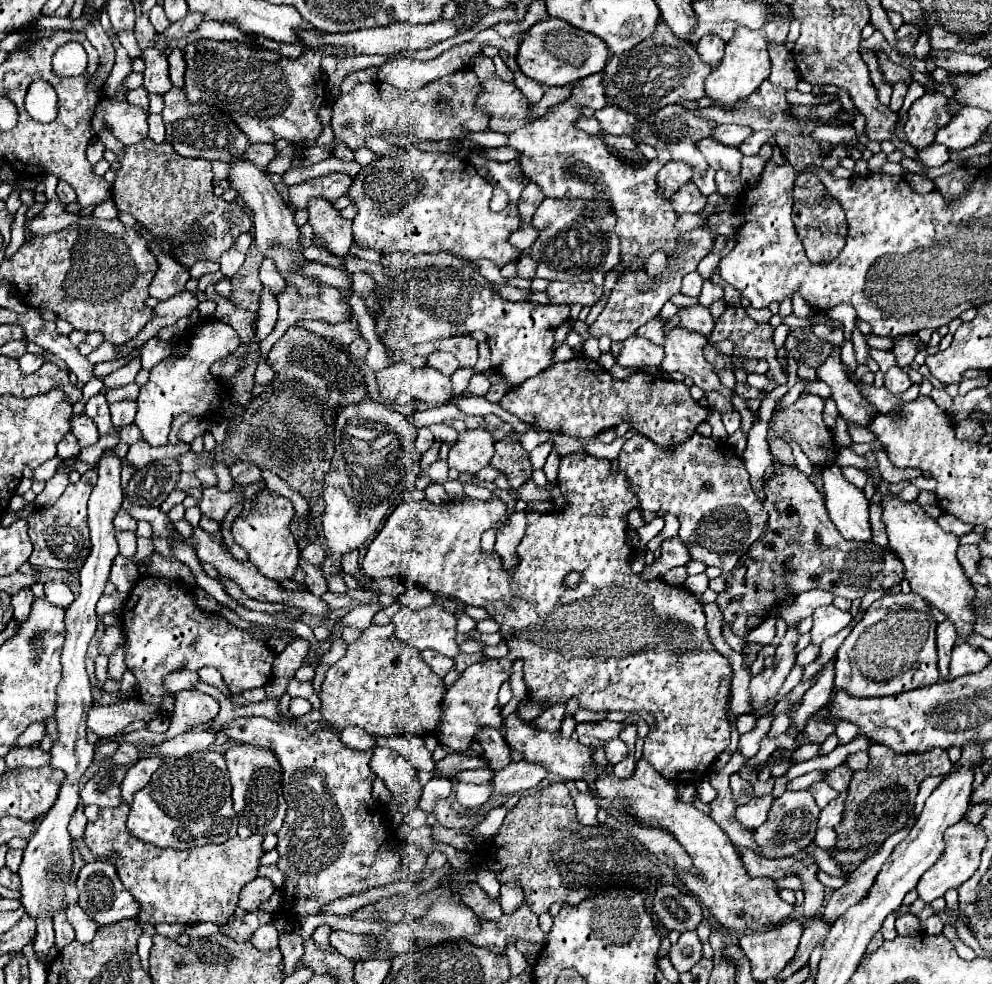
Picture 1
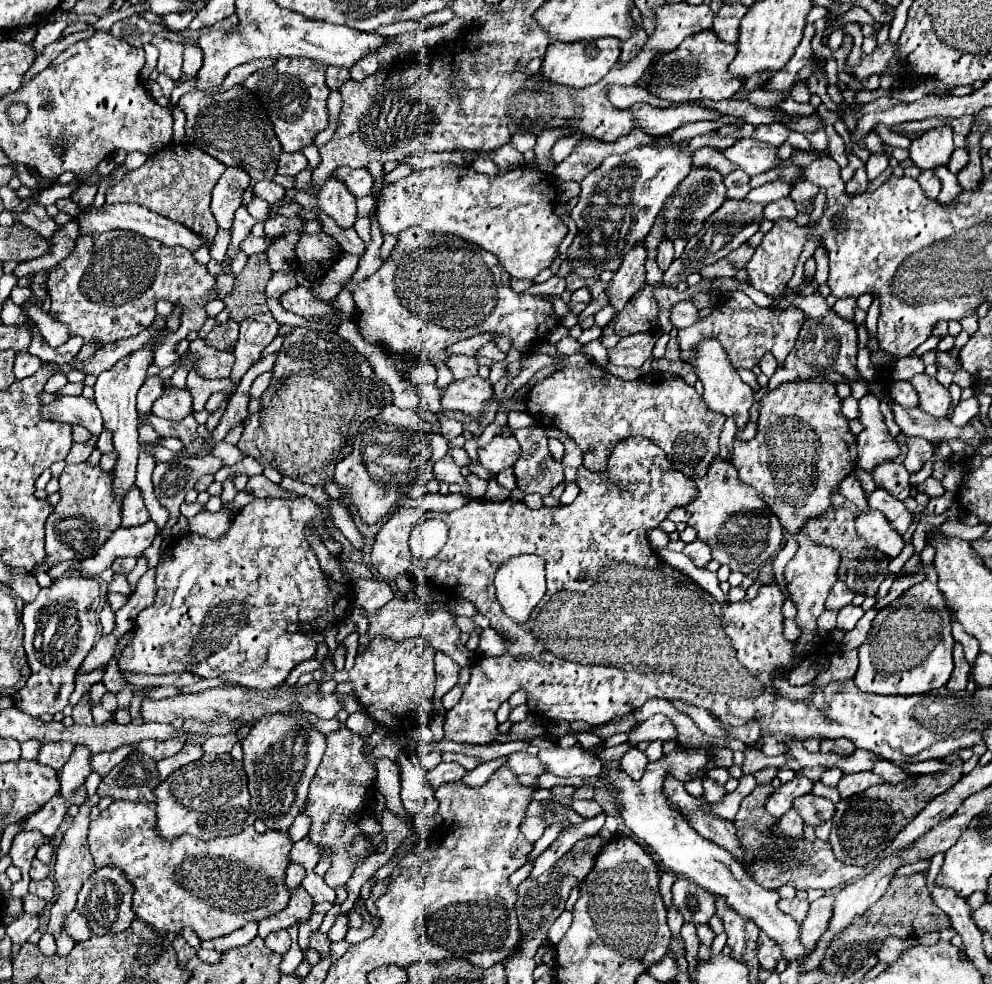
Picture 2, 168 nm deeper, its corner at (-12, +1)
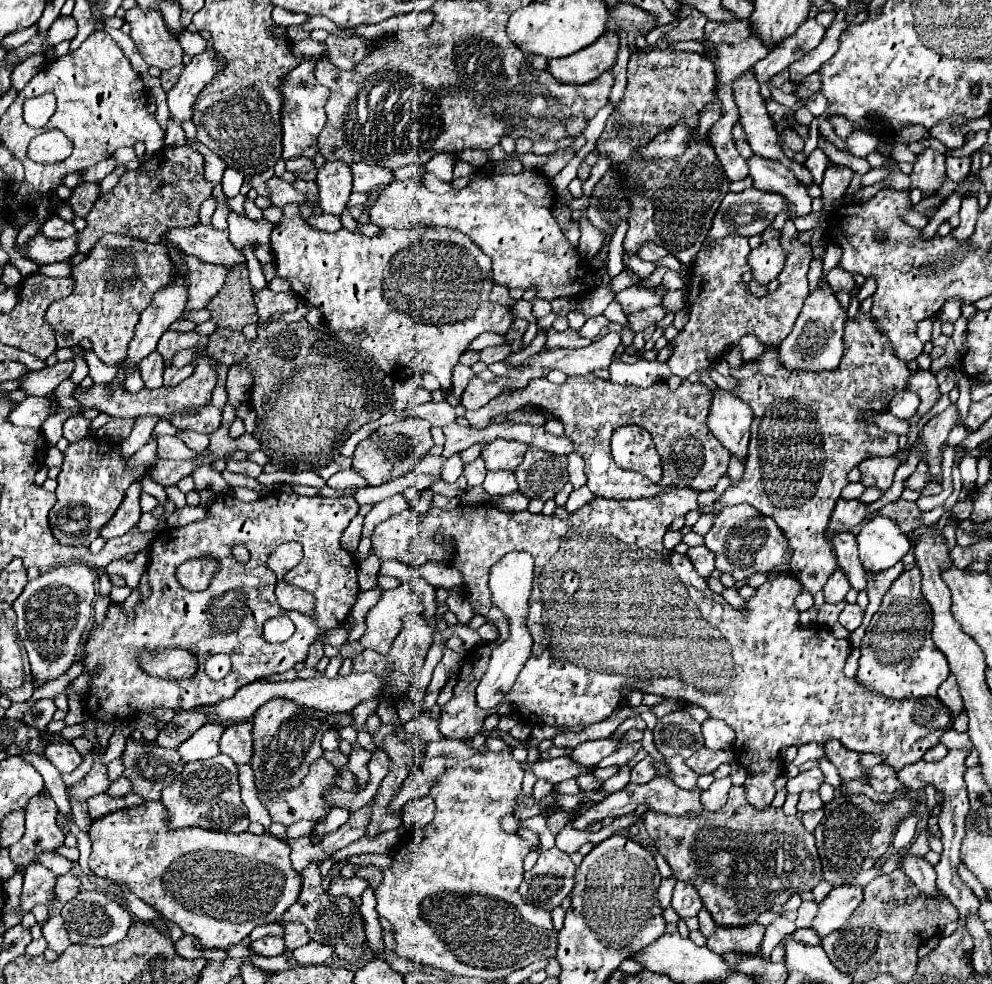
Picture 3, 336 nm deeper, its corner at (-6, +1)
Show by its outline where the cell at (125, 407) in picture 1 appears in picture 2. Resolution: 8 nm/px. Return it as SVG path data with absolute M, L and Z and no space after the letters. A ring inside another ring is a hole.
M148 377L144 381L144 385L138 391L138 401L136 401L138 415L150 413L150 407L156 401L156 397L160 397L160 391L162 391L162 379L160 377Z

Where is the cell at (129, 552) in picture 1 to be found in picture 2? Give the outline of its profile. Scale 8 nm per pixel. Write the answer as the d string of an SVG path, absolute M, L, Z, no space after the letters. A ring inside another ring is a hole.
M152 521L130 529L118 527L94 557L80 561L74 569L70 569L70 573L76 571L84 577L98 577L104 569L110 569L116 557L140 557L142 551L151 545L156 533L158 529Z

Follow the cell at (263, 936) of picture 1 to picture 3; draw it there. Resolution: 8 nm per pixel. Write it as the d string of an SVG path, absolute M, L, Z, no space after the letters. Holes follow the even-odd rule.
M276 935L262 937L262 939L254 941L250 947L252 947L254 953L258 953L258 955L262 955L262 957L276 957L276 955L282 955L282 953L284 953L282 937L276 937Z

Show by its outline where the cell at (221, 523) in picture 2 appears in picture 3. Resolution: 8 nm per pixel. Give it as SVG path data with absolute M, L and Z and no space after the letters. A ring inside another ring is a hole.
M182 507L182 509L176 509L170 519L168 519L168 527L182 527L182 525L188 525L188 523L194 523L198 519L202 519L202 515L206 513L204 507Z

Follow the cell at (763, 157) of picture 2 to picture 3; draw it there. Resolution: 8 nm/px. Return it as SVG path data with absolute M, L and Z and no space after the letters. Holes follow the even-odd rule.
M754 155L748 159L750 167L750 177L754 179L754 187L758 189L772 189L782 193L796 209L796 215L808 215L812 211L812 197L808 195L806 187L800 185L794 175L790 175L790 169L782 167L780 163L774 163L770 159L758 159Z

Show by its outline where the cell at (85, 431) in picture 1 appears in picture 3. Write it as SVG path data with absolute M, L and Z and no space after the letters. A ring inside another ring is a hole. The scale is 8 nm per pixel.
M26 397L22 403L18 403L10 413L8 413L8 421L12 425L18 427L32 427L32 429L40 429L40 425L44 423L44 419L56 411L60 411L62 407L54 401L50 401L48 397Z

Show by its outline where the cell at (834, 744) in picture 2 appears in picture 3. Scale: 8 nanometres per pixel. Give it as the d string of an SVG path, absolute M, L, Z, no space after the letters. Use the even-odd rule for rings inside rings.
M830 741L824 745L826 749L826 757L830 759L832 765L836 765L838 769L838 775L842 777L842 781L862 781L862 783L868 783L868 775L866 775L866 769L860 767L860 753L856 751L850 751L846 747L842 747L842 743L838 741Z

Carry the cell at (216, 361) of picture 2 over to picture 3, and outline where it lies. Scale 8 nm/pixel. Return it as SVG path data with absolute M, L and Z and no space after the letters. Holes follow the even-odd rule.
M202 355L198 359L198 365L194 373L184 379L182 383L174 387L158 387L158 389L142 389L138 393L128 393L122 385L98 385L94 383L90 389L76 389L74 399L86 407L86 409L98 409L112 417L138 417L138 415L166 415L166 413L196 413L202 407L210 405L212 389L216 385L216 371L214 371L214 359L208 355Z

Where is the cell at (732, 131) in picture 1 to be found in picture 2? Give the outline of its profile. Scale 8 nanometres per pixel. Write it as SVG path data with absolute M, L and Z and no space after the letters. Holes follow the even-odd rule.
M770 123L770 125L756 125L752 139L772 145L772 147L780 147L788 137L788 127L782 127L782 123Z

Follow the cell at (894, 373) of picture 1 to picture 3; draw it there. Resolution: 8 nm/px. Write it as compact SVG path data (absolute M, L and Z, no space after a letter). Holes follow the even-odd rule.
M902 391L890 401L890 413L900 419L910 419L920 405L920 397L914 391Z

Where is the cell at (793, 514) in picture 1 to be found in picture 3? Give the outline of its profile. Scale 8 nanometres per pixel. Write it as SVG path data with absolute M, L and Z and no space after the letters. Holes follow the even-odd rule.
M836 533L832 535L832 545L836 549L838 567L846 573L850 585L858 591L866 587L866 569L858 559L858 545L852 533Z

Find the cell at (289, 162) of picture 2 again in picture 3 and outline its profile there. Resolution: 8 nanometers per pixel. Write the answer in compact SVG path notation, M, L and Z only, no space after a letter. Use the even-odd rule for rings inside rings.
M306 157L286 161L286 169L304 181L314 181L316 173L318 173L318 167L312 163L312 159L306 159Z

